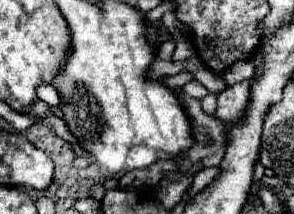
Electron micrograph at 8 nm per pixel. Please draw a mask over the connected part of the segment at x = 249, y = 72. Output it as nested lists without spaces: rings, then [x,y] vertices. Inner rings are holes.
[[[236,61],[234,65],[230,65],[224,73],[224,81],[226,85],[236,85],[240,81],[246,81],[246,79],[252,79],[254,75],[254,65],[252,61]]]

